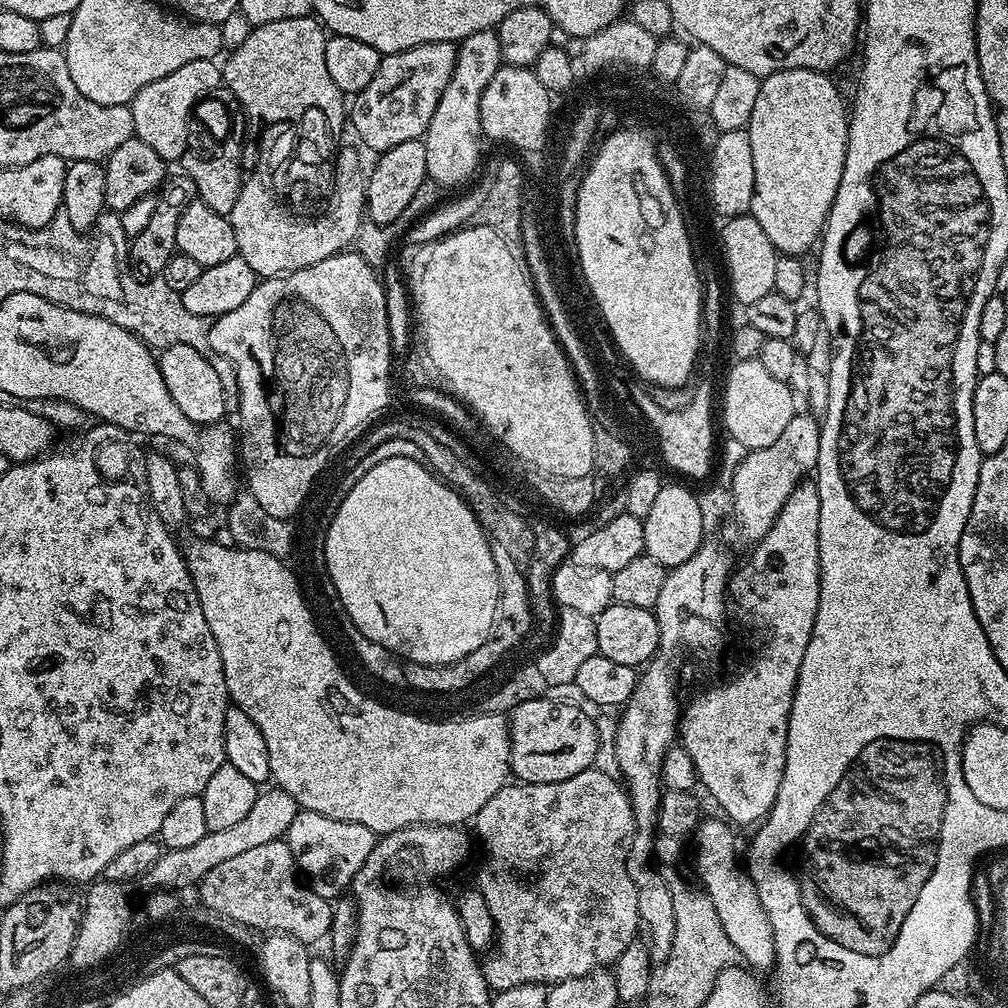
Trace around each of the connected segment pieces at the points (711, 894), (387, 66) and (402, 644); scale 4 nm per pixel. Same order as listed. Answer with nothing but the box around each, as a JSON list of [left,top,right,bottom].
[[694,819,776,969],[350,42,457,154],[325,456,500,665]]

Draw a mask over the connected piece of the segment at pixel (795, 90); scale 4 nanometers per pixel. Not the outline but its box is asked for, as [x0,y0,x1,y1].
[746,70,850,257]

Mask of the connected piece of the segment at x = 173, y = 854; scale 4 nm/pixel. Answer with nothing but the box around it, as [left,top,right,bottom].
[138,786,298,890]

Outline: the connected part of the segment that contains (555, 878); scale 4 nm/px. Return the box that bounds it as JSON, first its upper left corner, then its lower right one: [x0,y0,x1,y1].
[474,766,642,993]

